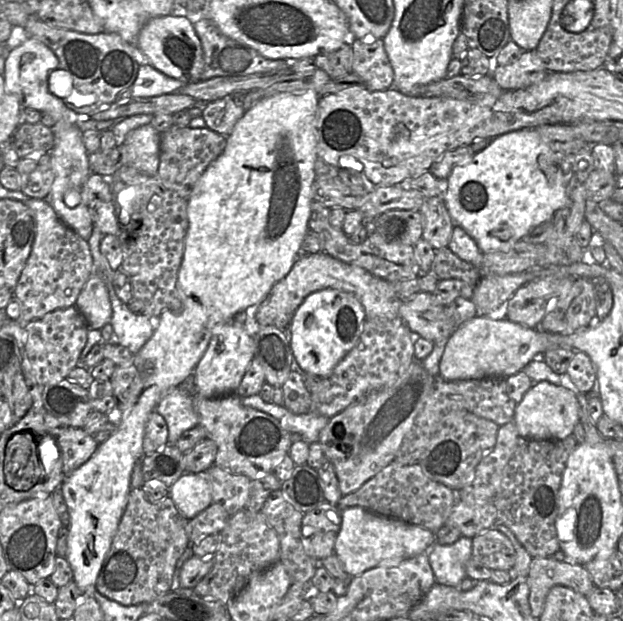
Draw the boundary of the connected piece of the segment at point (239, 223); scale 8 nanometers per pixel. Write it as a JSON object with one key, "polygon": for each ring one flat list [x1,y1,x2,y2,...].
{"polygon":[[316,68,310,79,310,89,300,93,278,93,269,97,258,100,249,110,245,111,243,116,237,121,231,133,226,136,226,144,223,152,206,168,202,173,197,183,195,184,189,198,187,199,187,220,188,226,184,241,183,255,180,267,177,273,176,286,173,291,173,298,170,304,161,312,157,319,155,319,155,329,149,340,143,345,140,351,134,355,134,363,140,373,137,373,135,379,123,399,121,405,121,412,115,412,117,419,117,429,115,432,103,443,99,444,96,452,92,457,73,471,70,475,64,478,60,485,60,490,63,493,64,500,67,505,67,512,70,517,70,524,68,526,67,538,67,554,66,559,73,572,73,581,77,587,86,593,89,589,95,587,95,583,99,572,102,568,106,555,111,547,113,538,117,533,119,523,126,509,131,491,131,474,134,466,140,462,144,456,143,452,143,437,145,425,151,412,155,411,155,407,170,389,182,386,188,379,191,378,195,367,202,358,205,350,209,344,212,331,215,326,231,320,232,316,248,308,255,308,269,293,272,286,282,279,292,268,295,260,301,255,301,242,308,232,308,220,310,216,310,208,313,202,313,183,316,178,314,169,317,155,317,130,316,117,318,102,320,99,319,90,327,84,331,78,322,69]]}

